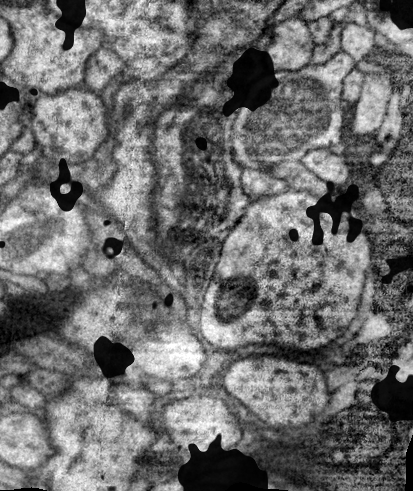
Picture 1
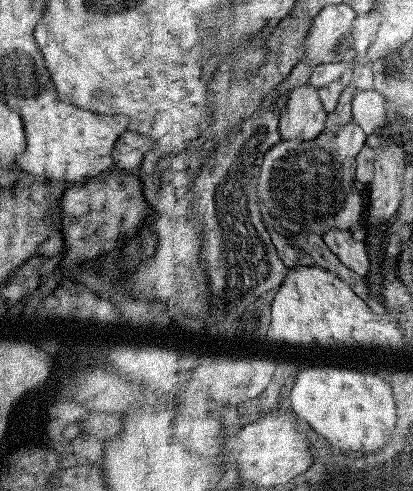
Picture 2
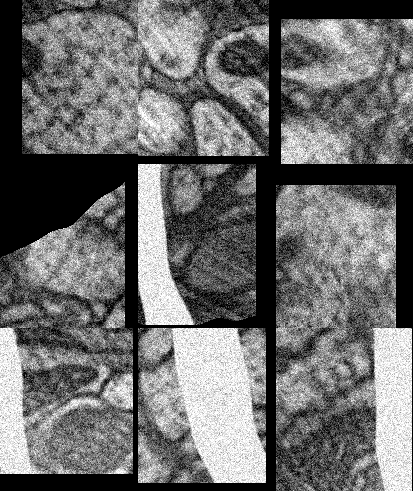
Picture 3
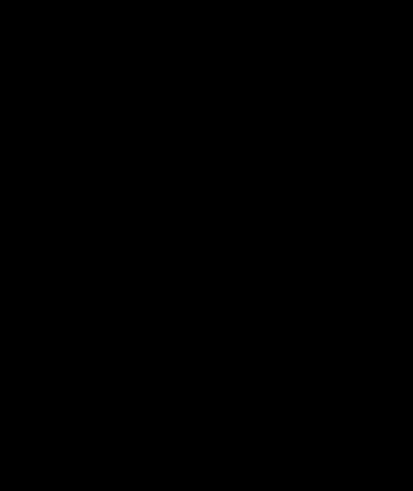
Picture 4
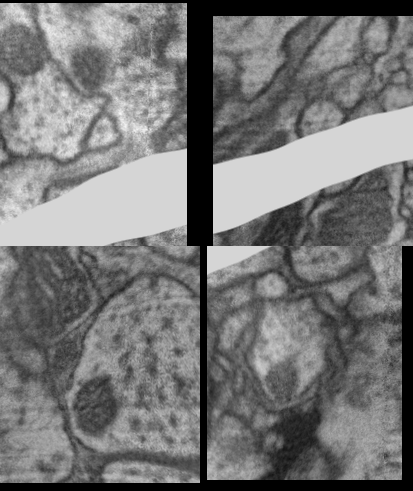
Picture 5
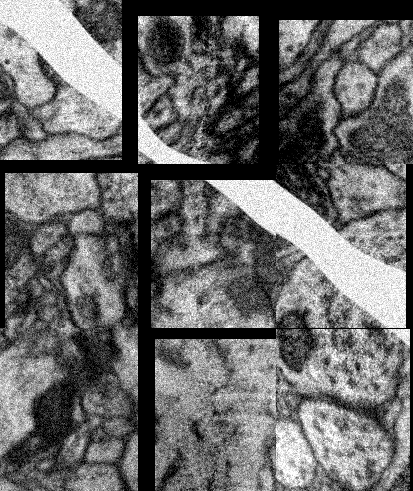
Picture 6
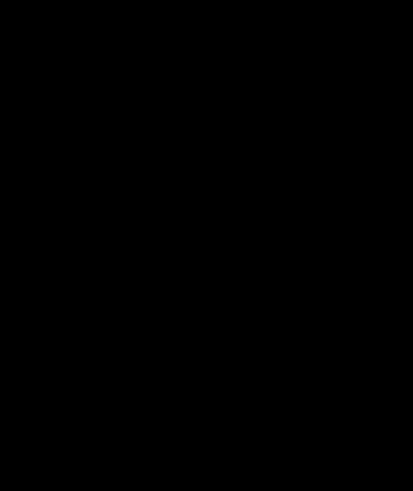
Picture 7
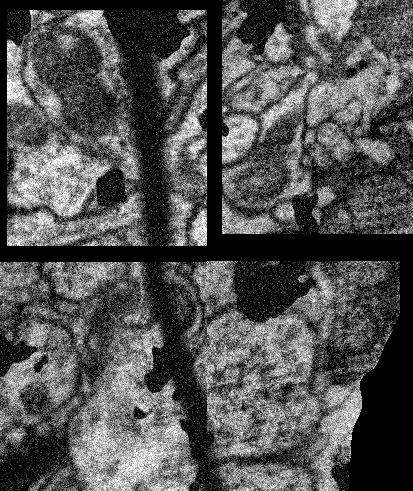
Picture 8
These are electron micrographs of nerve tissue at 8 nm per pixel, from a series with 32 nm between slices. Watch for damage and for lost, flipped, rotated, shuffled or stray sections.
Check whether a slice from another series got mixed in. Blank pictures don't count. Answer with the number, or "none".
none

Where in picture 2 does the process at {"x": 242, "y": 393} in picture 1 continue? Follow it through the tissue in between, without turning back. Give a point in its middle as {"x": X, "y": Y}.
{"x": 352, "y": 413}

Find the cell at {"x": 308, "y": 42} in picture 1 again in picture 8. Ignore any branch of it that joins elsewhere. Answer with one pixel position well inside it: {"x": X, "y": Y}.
{"x": 230, "y": 143}

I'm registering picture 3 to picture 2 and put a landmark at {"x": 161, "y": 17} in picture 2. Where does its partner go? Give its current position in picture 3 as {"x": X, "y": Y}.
{"x": 381, "y": 235}

